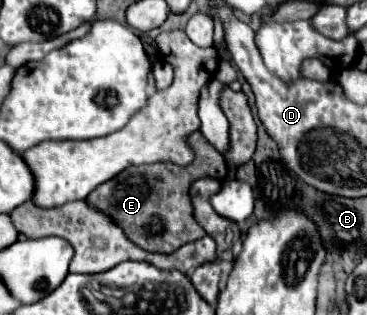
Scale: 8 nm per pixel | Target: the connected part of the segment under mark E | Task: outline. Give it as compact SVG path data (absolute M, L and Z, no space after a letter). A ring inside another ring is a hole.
M199 131L189 135L187 143L191 145L195 159L193 163L179 167L175 163L153 163L153 165L137 165L127 167L117 177L101 183L87 199L89 207L101 209L101 213L109 215L125 235L145 251L155 253L173 253L181 245L197 241L205 237L203 227L193 219L193 207L189 201L189 185L201 177L213 177L225 181L227 163L221 153L217 153Z

